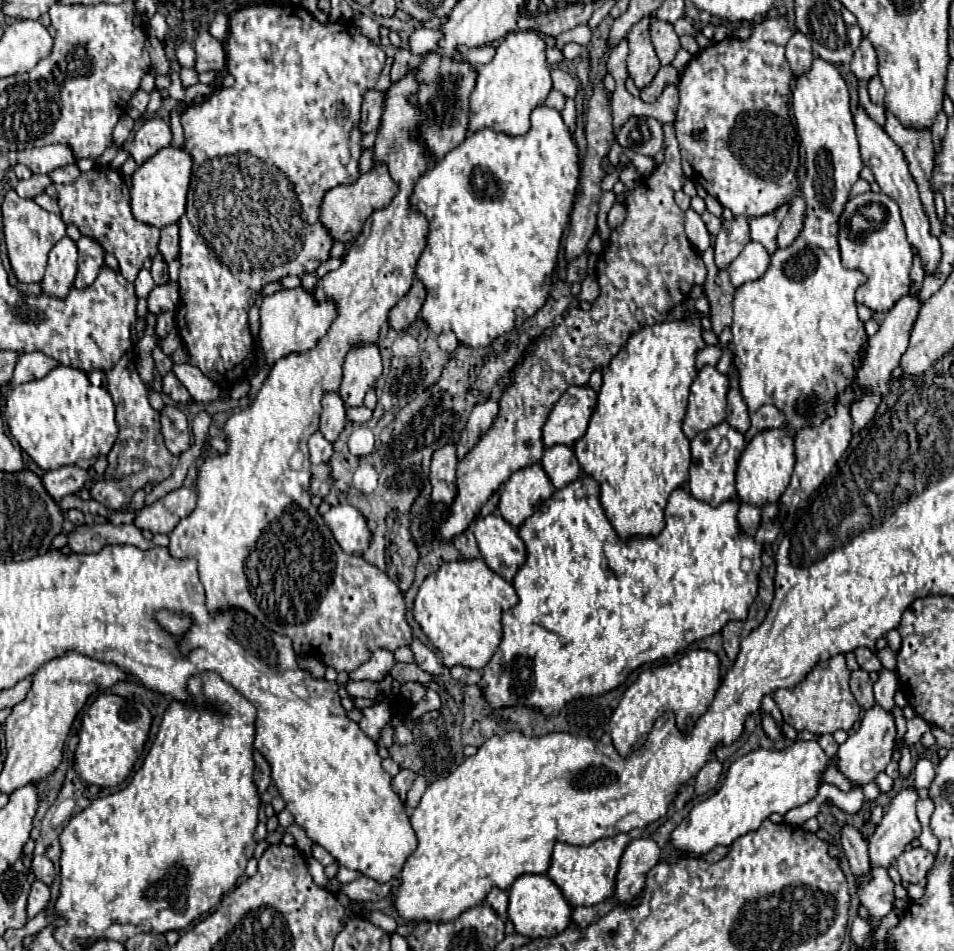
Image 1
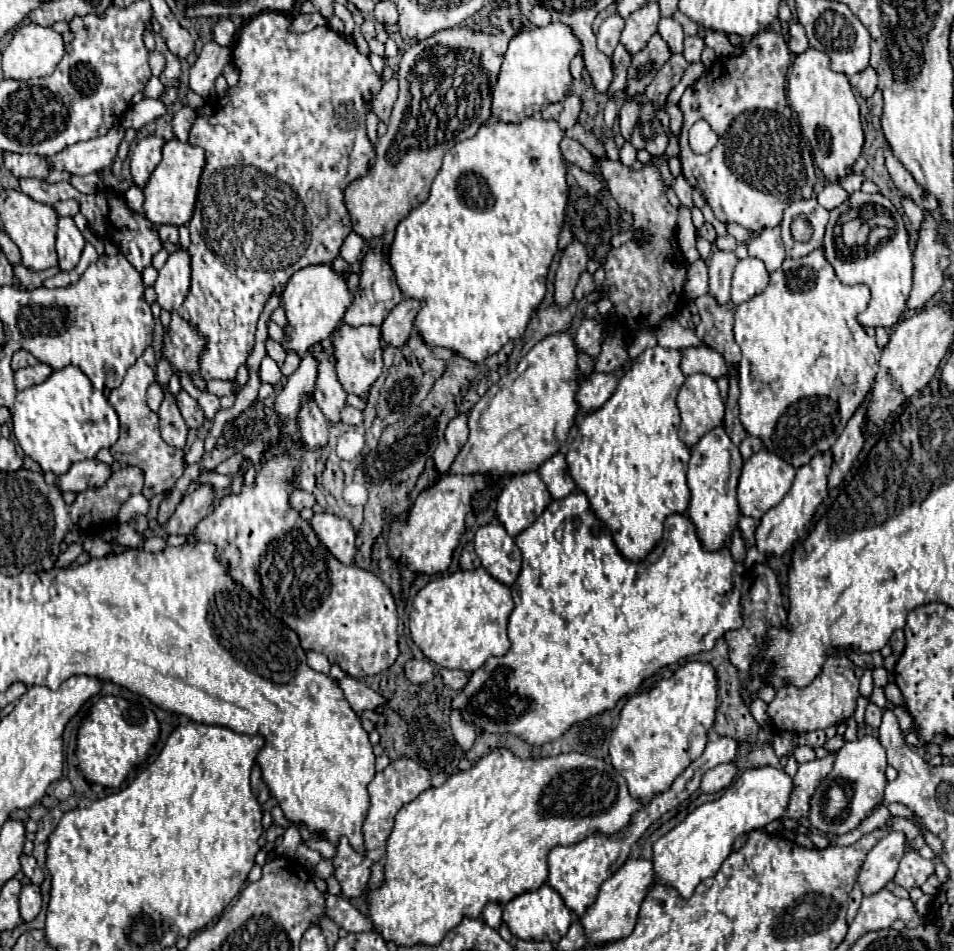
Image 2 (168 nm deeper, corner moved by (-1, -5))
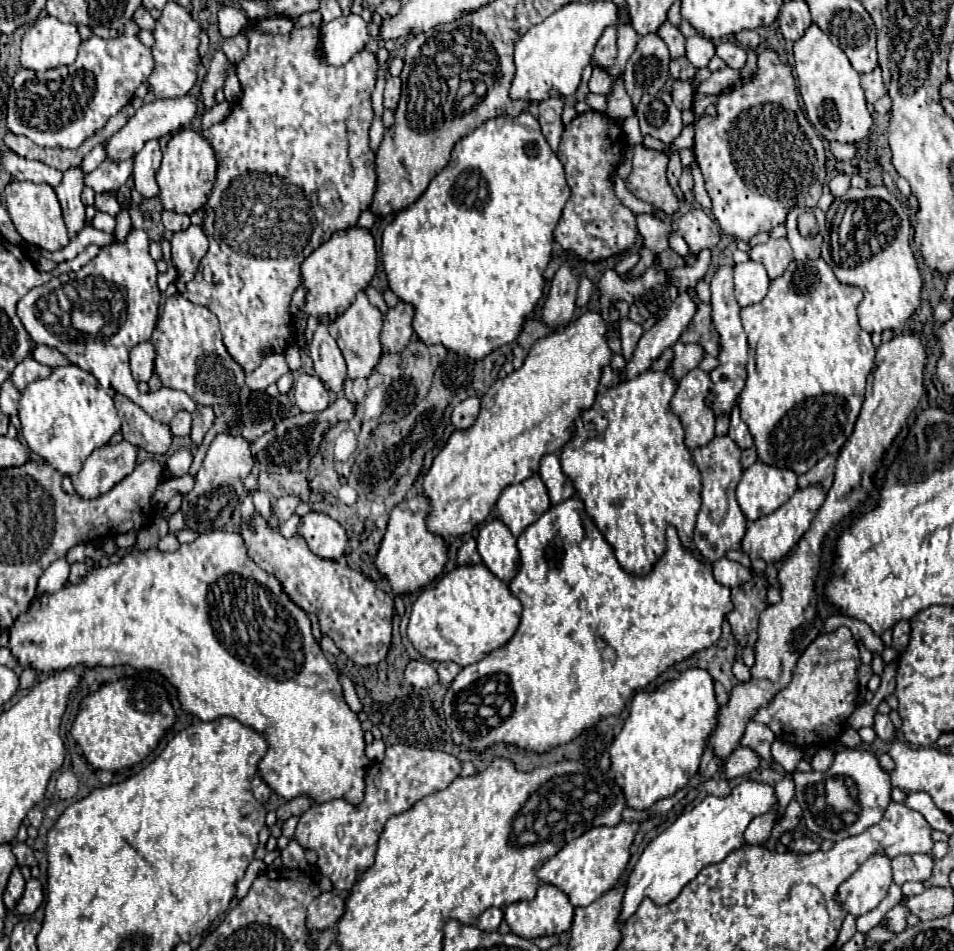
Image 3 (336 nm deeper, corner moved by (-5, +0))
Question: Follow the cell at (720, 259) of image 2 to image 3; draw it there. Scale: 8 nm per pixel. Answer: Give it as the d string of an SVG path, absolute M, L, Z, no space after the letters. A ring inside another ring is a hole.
M719 267L719 271L715 273L713 281L711 281L711 307L713 307L713 325L715 331L719 335L719 355L717 361L719 365L709 373L709 379L713 383L711 393L713 399L707 399L707 405L713 409L715 415L731 415L731 409L737 403L739 393L745 387L745 379L747 379L747 335L743 333L741 327L741 319L739 319L739 303L735 301L733 295L733 269L731 267Z

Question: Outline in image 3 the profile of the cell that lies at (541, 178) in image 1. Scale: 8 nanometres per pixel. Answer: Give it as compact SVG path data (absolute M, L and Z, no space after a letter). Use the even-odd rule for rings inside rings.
M521 113L519 117L495 117L487 119L483 125L479 125L475 131L465 135L463 139L457 141L449 165L437 173L437 177L429 183L425 193L411 203L407 209L399 211L395 219L383 229L383 245L381 245L381 259L383 259L383 269L387 275L387 287L403 301L411 303L415 307L415 317L413 317L413 329L417 337L425 345L443 345L445 349L457 353L457 355L467 355L471 359L483 359L485 355L493 353L495 349L511 343L517 339L525 317L533 311L537 301L543 295L543 271L551 261L551 251L553 251L553 229L561 217L561 211L569 199L569 187L565 181L565 171L559 161L559 157L553 153L545 137L541 135L539 121L529 113Z

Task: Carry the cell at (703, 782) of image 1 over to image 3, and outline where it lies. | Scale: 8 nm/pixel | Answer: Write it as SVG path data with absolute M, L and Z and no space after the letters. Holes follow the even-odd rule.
M735 747L731 757L725 761L725 767L721 773L723 779L733 779L733 777L743 777L757 769L761 763L761 757L751 749L751 747Z

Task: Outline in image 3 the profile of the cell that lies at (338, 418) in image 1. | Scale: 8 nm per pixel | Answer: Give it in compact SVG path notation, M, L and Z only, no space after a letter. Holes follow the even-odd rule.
M321 323L313 335L313 341L309 345L309 355L315 363L317 377L333 391L343 389L343 381L347 379L345 359L337 347L337 341L329 335L327 325Z

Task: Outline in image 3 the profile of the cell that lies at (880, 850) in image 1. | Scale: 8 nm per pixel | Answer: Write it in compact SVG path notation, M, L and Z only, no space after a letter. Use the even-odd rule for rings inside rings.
M873 855L837 887L835 899L845 913L861 917L883 901L891 883L891 859L885 855Z

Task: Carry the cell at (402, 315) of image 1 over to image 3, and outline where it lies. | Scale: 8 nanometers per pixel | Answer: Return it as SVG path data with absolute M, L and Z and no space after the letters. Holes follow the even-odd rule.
M397 303L387 311L383 331L381 331L383 351L401 353L407 347L413 335L413 327L411 327L413 315L415 315L415 309L407 303Z

